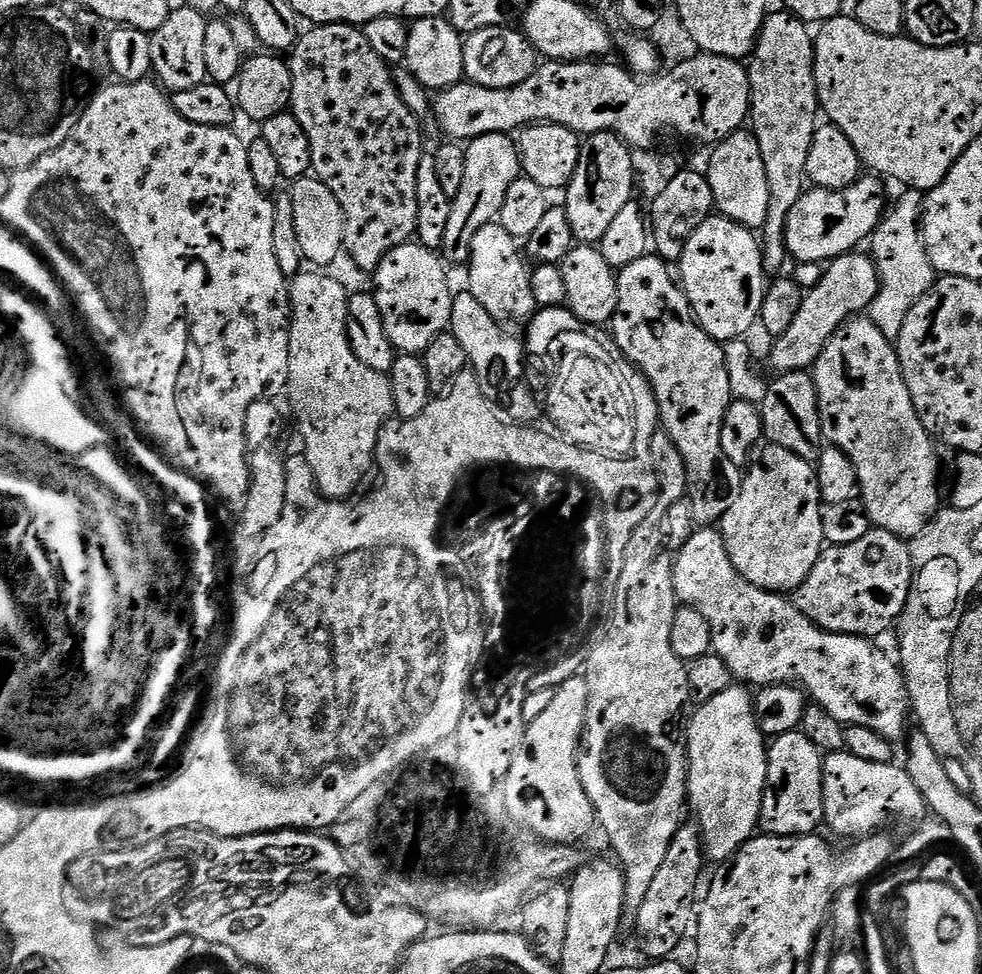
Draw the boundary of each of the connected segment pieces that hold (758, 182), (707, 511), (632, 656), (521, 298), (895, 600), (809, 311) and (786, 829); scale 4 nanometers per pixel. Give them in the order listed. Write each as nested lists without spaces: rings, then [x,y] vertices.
[[[741,130],[730,134],[719,141],[711,152],[706,175],[713,191],[715,211],[744,228],[763,229],[770,210],[770,186],[766,182],[766,162],[762,162],[762,150],[758,150],[756,133]]]
[[[645,254],[637,261],[625,264],[619,269],[618,306],[610,321],[610,332],[615,347],[620,347],[619,355],[629,365],[635,366],[652,384],[653,392],[660,407],[660,421],[663,431],[672,435],[680,456],[684,459],[684,468],[688,471],[686,500],[690,505],[690,515],[697,525],[716,526],[730,510],[732,500],[726,493],[720,492],[716,481],[716,471],[720,460],[725,459],[722,446],[722,426],[726,410],[734,399],[730,388],[730,376],[727,374],[726,358],[721,341],[715,340],[696,320],[688,295],[678,283],[673,269],[656,254]]]
[[[670,482],[659,485],[655,506],[638,524],[626,548],[624,568],[614,584],[616,602],[612,620],[608,622],[608,634],[602,643],[592,648],[586,667],[588,709],[576,765],[582,790],[586,790],[590,798],[595,819],[598,824],[600,820],[604,827],[608,844],[616,851],[615,859],[624,870],[624,920],[628,922],[635,921],[650,890],[650,882],[654,882],[654,874],[658,874],[666,858],[666,850],[670,850],[670,842],[674,842],[674,834],[682,826],[688,802],[688,746],[681,729],[679,732],[675,724],[676,715],[690,700],[688,669],[671,645],[674,614],[680,604],[673,584],[674,562],[667,556],[669,553],[662,530],[664,517],[673,505],[681,501],[683,494],[681,487],[679,489]]]
[[[493,222],[482,226],[478,234],[474,234],[472,243],[472,259],[466,265],[470,291],[482,306],[486,306],[486,314],[501,322],[521,320],[527,322],[536,315],[538,305],[534,296],[532,273],[525,253],[518,245],[517,237],[510,235],[500,223]]]
[[[873,527],[858,542],[825,547],[814,570],[794,589],[794,603],[822,630],[877,638],[899,621],[911,589],[911,547],[886,529]]]
[[[863,251],[848,252],[831,261],[823,269],[821,281],[804,293],[802,310],[790,322],[786,334],[775,337],[772,348],[772,364],[777,373],[803,372],[811,369],[822,350],[832,341],[846,321],[867,313],[880,289],[880,274],[876,261]]]
[[[799,730],[775,737],[768,749],[767,788],[760,811],[759,829],[765,835],[813,835],[823,825],[823,753]]]

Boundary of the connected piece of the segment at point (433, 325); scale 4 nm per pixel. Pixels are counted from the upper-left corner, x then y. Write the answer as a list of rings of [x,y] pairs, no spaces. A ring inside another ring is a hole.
[[[409,242],[390,250],[376,268],[374,295],[378,310],[382,310],[382,326],[386,326],[386,334],[397,353],[422,354],[434,338],[449,331],[454,287],[448,281],[443,263],[445,261],[433,249],[419,242]]]

